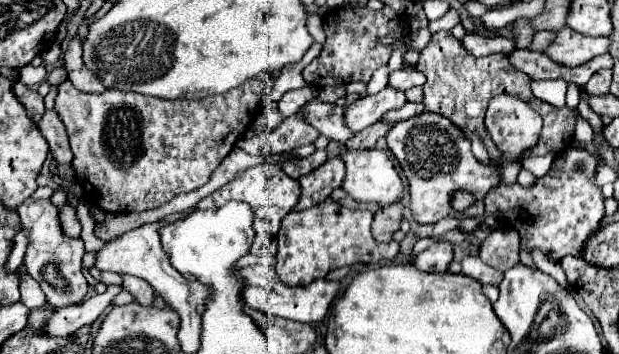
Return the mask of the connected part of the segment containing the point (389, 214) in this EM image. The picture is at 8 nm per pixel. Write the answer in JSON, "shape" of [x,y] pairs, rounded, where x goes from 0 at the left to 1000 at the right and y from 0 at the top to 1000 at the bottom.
{"shape":[[[637,573],[627,585],[614,585],[604,607],[604,630],[601,630],[601,664],[607,681],[627,686],[633,675],[633,658],[646,647],[646,619],[649,619],[649,596],[653,579],[649,573]]]}

